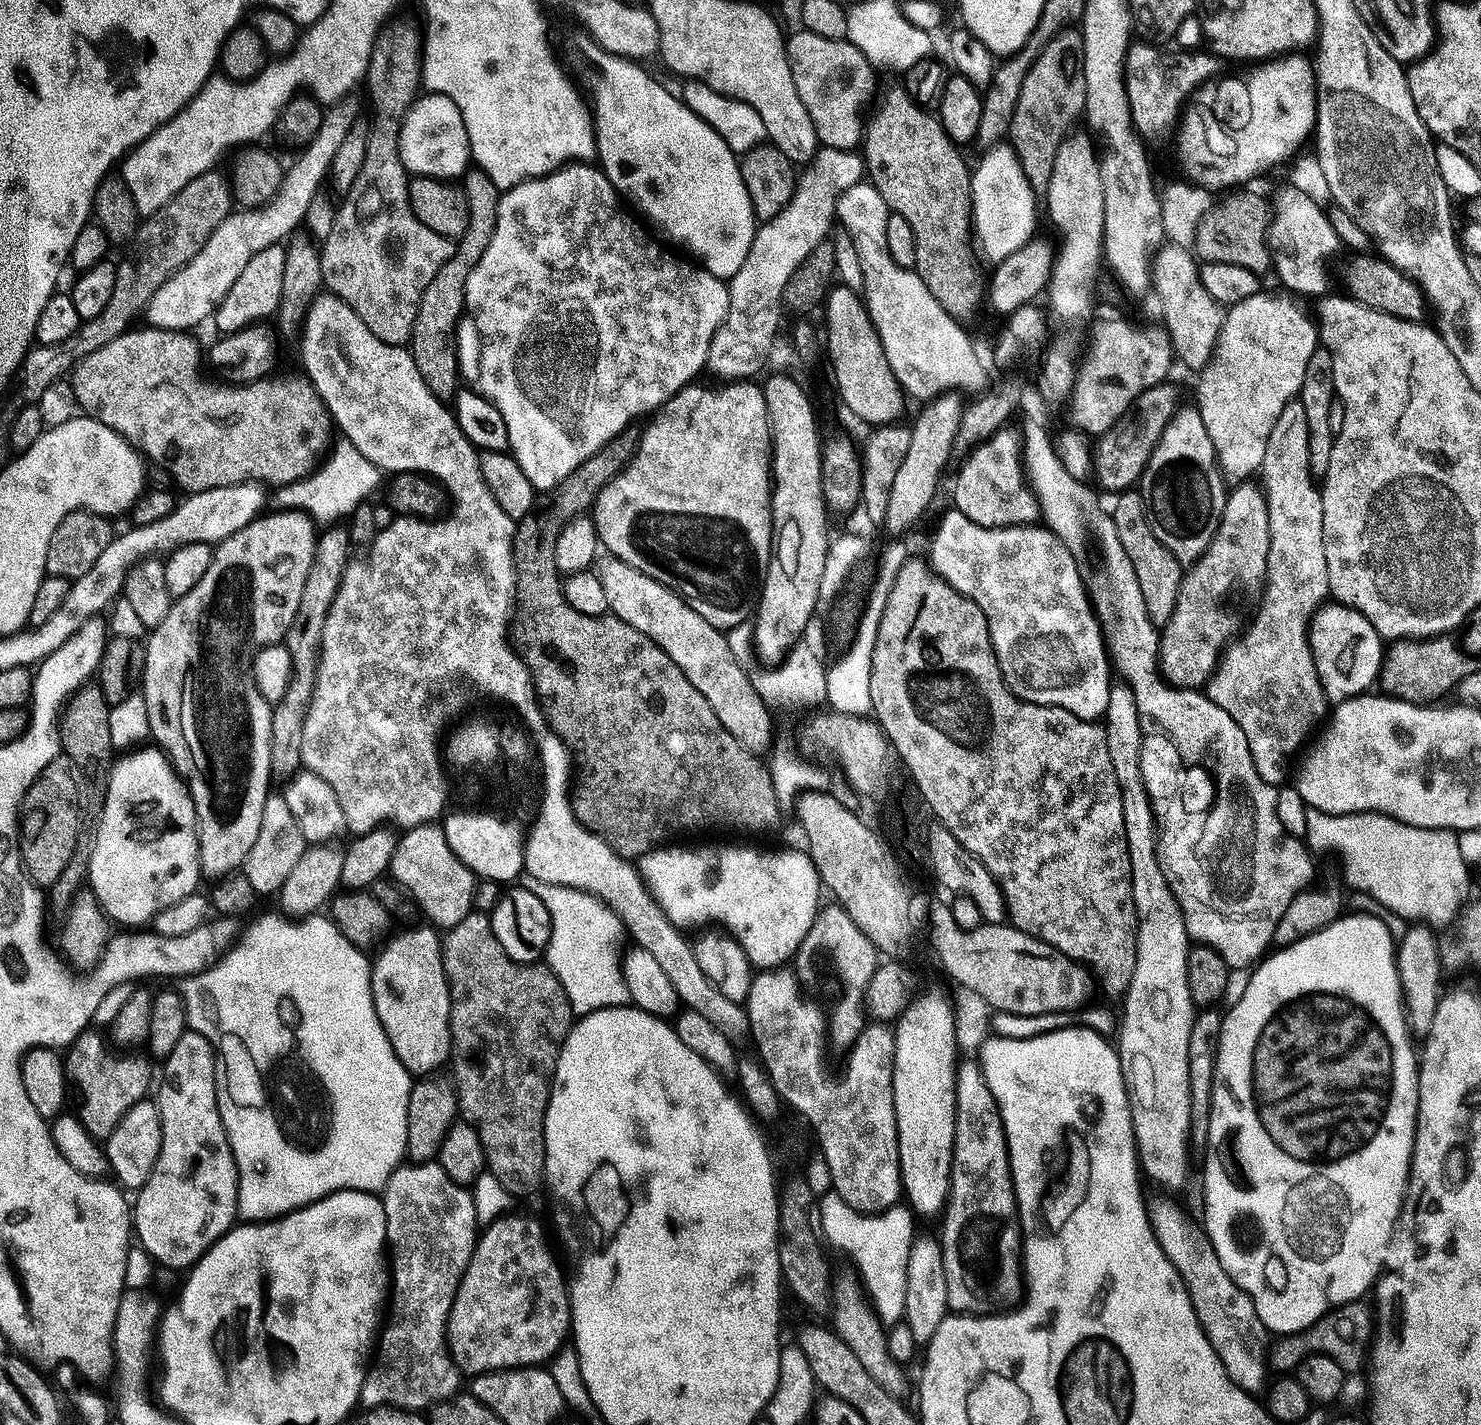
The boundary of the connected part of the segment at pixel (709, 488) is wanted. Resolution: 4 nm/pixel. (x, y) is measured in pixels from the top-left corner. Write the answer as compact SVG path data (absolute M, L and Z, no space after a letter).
M720 382L717 383L717 388L696 388L697 386L689 386L681 390L681 392L677 392L675 396L672 397L671 400L668 401L667 404L664 405L663 408L659 409L656 421L653 422L652 425L649 426L648 429L643 429L641 438L640 438L640 446L636 449L636 455L632 458L632 463L628 465L627 468L624 469L623 472L620 472L615 476L613 480L608 483L608 485L602 489L600 489L595 501L594 501L594 521L596 523L596 530L599 536L599 543L603 545L605 549L611 555L619 557L619 559L625 556L625 544L627 544L627 534L628 527L632 522L634 516L637 516L637 513L644 512L647 509L669 509L672 512L695 512L695 513L707 513L708 515L716 515L716 516L725 516L731 517L732 520L738 520L740 524L744 526L751 533L752 540L755 540L755 544L760 544L760 548L774 548L774 521L772 519L772 489L774 487L774 481L772 479L772 423L770 422L770 418L768 417L768 403L766 402L766 398L764 397L764 389L756 382Z

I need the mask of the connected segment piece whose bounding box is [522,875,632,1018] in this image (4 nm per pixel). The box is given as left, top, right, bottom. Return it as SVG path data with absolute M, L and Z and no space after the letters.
M525 875L523 887L529 888L550 910L552 937L546 957L547 967L562 982L573 1013L583 1018L607 1008L627 1008L632 995L624 981L620 939L626 936L625 924L598 896L578 889L547 885Z

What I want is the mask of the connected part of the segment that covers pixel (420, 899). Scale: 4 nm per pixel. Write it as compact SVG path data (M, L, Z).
M439 823L407 829L397 839L390 869L391 879L405 889L413 905L428 915L427 923L440 930L458 926L462 918L474 911L478 878L450 848Z

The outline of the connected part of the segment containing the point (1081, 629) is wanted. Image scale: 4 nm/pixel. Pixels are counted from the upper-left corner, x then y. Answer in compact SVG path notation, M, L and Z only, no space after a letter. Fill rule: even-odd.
M950 510L949 512L943 518L941 524L937 526L936 537L932 540L932 556L930 555L932 570L936 575L944 579L954 591L970 597L986 614L988 625L990 626L990 634L992 635L992 645L1004 675L1005 686L1018 699L1024 700L1027 704L1041 704L1047 708L1061 708L1083 720L1099 721L1107 713L1110 706L1110 694L1114 683L1114 668L1110 663L1110 653L1104 629L1098 619L1098 613L1093 601L1091 599L1088 601L1088 592L1084 589L1084 580L1080 577L1079 566L1076 565L1077 557L1053 532L1049 532L1047 527L983 528L974 522L970 522L970 518L966 518L966 514L955 510Z

